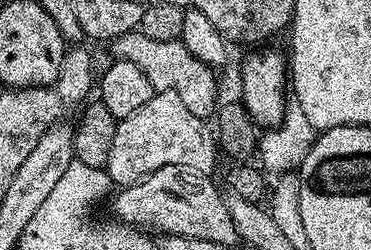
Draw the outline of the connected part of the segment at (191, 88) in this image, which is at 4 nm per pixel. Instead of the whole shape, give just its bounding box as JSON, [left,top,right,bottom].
[111,31,218,119]

